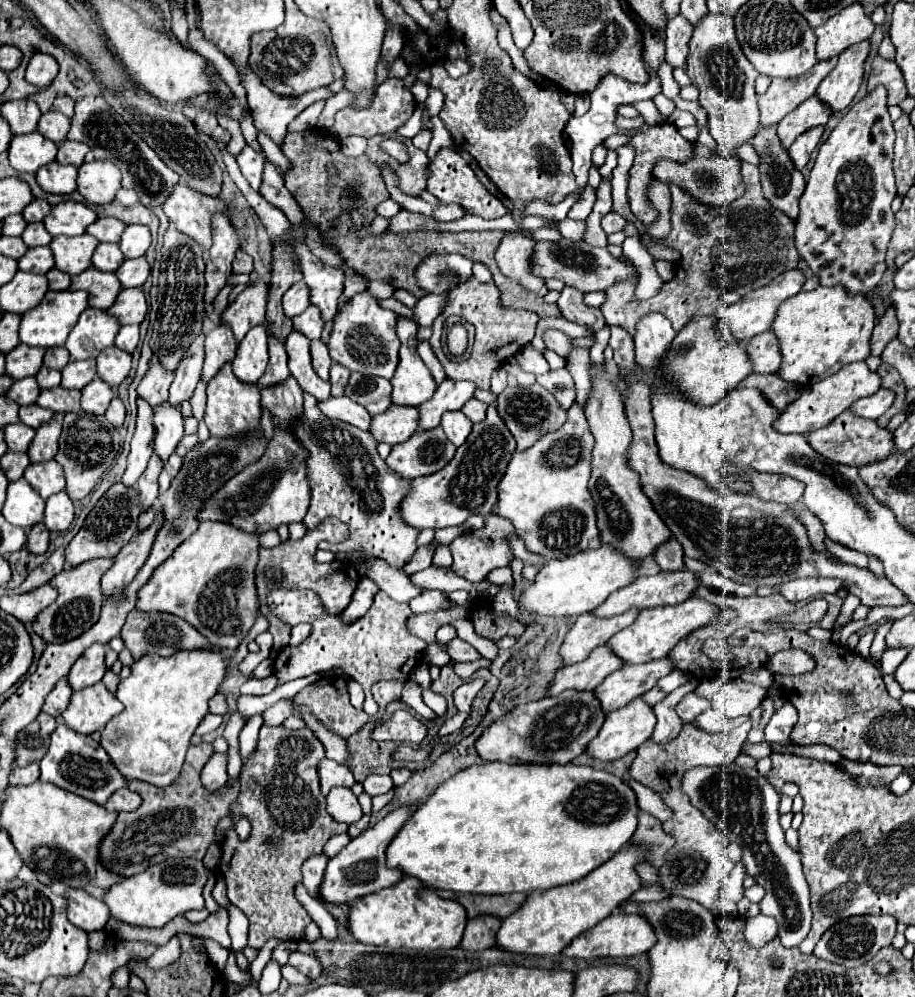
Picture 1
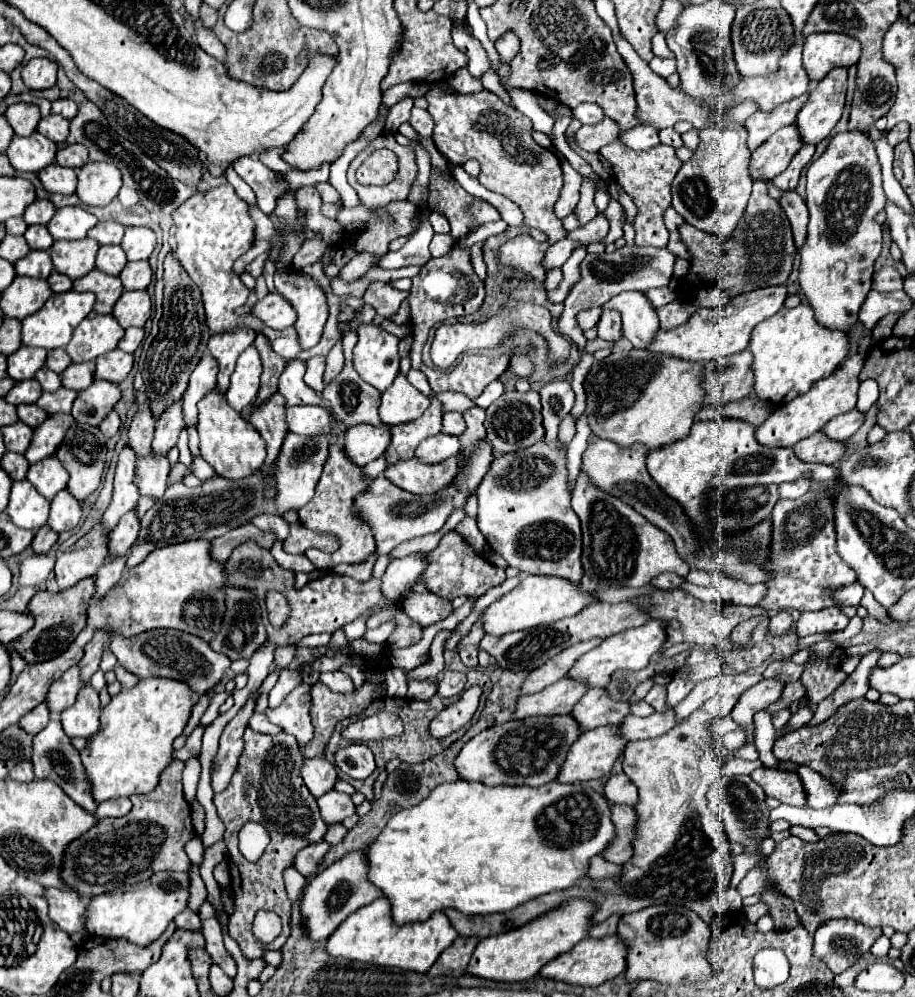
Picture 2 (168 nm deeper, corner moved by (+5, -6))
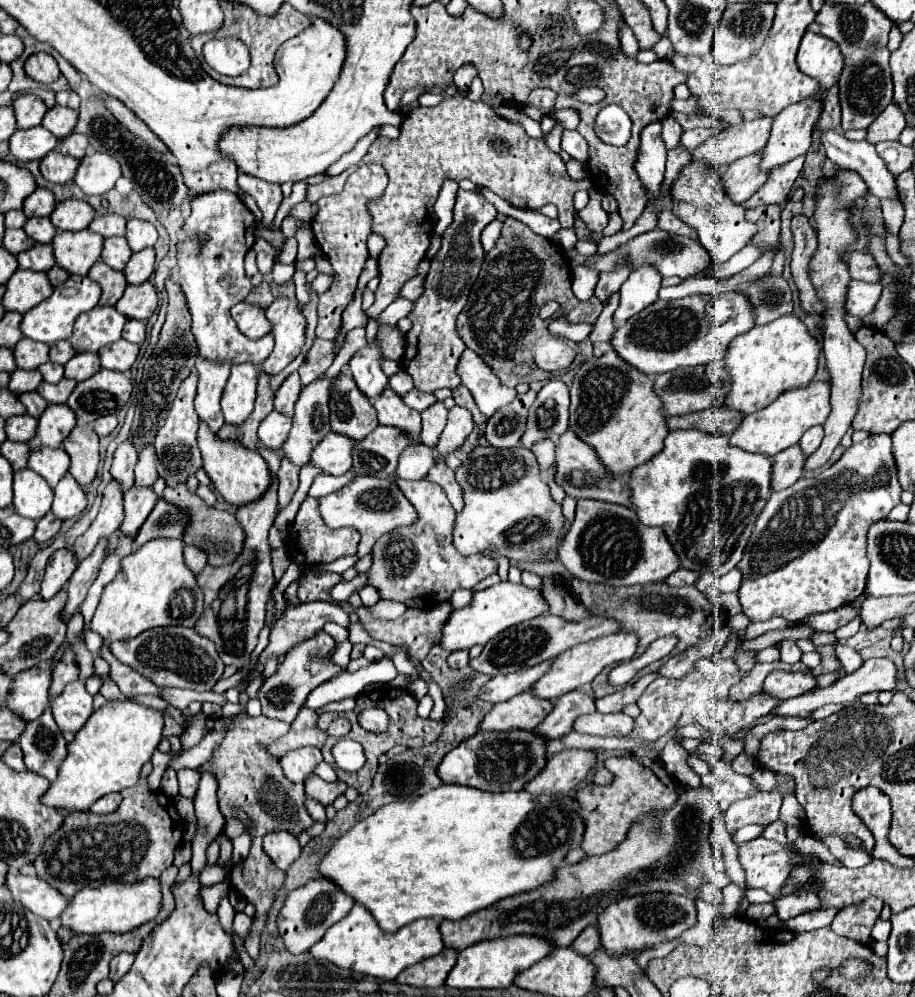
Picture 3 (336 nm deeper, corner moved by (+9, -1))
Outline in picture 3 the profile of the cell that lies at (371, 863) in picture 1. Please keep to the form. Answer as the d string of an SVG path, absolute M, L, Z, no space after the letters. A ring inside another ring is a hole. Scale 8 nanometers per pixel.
M315 878L307 886L293 890L285 898L285 904L279 910L279 918L277 918L279 936L283 938L285 948L291 954L307 952L315 942L319 942L319 938L335 922L339 922L341 918L345 918L345 914L349 914L351 908L353 908L353 902L349 902L349 898L345 898L341 892L337 892L337 888L329 886L329 882L321 882L321 878Z

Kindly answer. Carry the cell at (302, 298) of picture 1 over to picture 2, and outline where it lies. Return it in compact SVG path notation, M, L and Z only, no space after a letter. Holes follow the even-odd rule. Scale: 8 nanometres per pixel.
M277 291L257 301L251 313L257 315L267 327L273 327L273 329L285 329L297 321L297 311L293 311L293 305Z

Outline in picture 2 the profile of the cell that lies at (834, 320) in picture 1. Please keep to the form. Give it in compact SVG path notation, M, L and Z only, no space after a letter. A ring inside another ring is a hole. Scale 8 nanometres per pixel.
M801 303L793 309L779 309L773 317L761 321L751 335L749 349L755 355L755 397L781 405L787 403L783 399L803 395L815 381L829 377L847 359L849 347L849 333L819 325L811 305Z

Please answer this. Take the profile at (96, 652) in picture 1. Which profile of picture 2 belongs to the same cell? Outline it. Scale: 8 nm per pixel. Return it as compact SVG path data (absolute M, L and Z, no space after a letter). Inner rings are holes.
M79 665L71 667L69 671L65 671L65 675L61 675L61 679L57 679L49 693L47 693L47 703L51 707L51 713L61 713L63 709L71 707L77 699L77 693L81 687L85 687L85 681L81 679L81 669Z

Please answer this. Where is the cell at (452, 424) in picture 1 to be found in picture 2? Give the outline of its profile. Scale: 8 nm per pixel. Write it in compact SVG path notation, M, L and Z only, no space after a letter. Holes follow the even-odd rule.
M437 433L437 435L425 439L425 443L421 443L421 447L417 447L415 457L421 459L423 463L439 463L439 461L445 461L445 459L457 455L459 449L461 449L461 441L457 435Z

